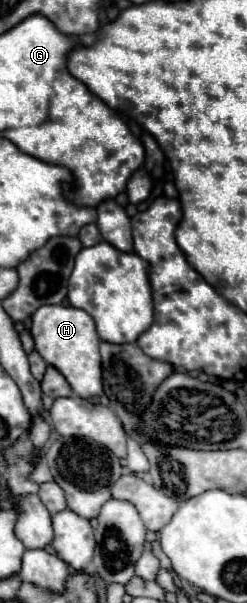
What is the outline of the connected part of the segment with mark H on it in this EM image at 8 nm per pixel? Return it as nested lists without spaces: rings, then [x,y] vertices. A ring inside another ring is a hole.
[[[45,304],[31,316],[31,336],[35,340],[35,350],[47,364],[55,366],[67,378],[77,396],[91,398],[103,392],[99,336],[95,330],[95,320],[85,310],[65,304]]]

